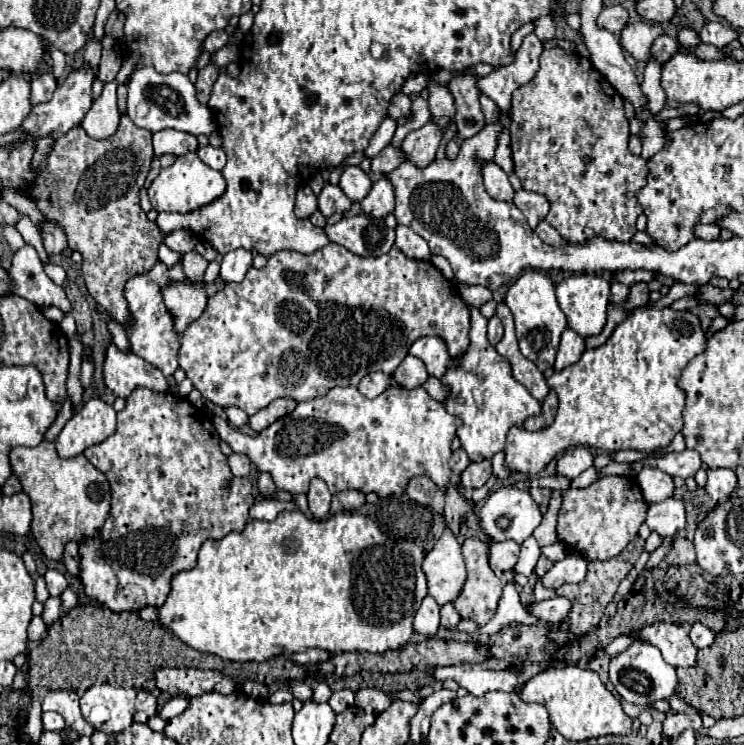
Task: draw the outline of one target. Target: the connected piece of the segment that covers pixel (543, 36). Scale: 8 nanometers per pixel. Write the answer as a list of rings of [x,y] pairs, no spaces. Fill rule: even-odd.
[[[544,15],[544,17],[540,17],[540,19],[536,19],[534,21],[536,23],[536,37],[540,39],[540,41],[550,41],[550,39],[554,39],[556,35],[554,35],[554,31],[556,31],[556,27],[554,27],[554,17],[552,15]]]

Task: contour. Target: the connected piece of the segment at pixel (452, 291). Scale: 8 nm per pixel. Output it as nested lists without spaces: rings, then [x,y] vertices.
[[[330,243],[312,255],[304,255],[298,251],[278,251],[276,255],[272,255],[268,259],[266,267],[262,267],[262,269],[252,267],[246,273],[244,281],[226,283],[226,287],[222,291],[218,291],[210,297],[204,315],[196,323],[192,323],[180,337],[180,367],[186,371],[186,375],[194,383],[194,389],[198,389],[204,399],[208,399],[220,407],[236,405],[236,407],[244,409],[248,415],[254,415],[256,411],[264,409],[268,403],[272,403],[278,397],[290,397],[300,403],[300,401],[308,401],[314,397],[322,397],[334,387],[342,387],[342,385],[356,387],[360,383],[360,379],[364,375],[368,375],[370,371],[382,371],[382,373],[390,375],[402,363],[402,359],[408,355],[410,345],[418,337],[436,335],[436,337],[444,339],[448,353],[454,361],[454,357],[460,357],[460,353],[464,353],[464,349],[468,347],[468,329],[470,329],[470,313],[468,313],[466,303],[458,295],[456,287],[450,281],[446,281],[432,263],[408,259],[396,245],[390,249],[388,255],[360,257],[360,255],[354,255],[352,251],[344,249],[342,245]]]

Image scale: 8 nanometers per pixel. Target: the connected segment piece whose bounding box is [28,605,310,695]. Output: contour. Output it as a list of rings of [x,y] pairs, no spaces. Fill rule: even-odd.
[[[74,607],[70,613],[62,615],[54,625],[48,627],[42,643],[34,649],[30,649],[30,677],[28,685],[30,689],[44,687],[44,689],[70,689],[82,695],[88,687],[96,683],[108,683],[115,687],[146,687],[152,679],[154,667],[196,667],[196,669],[210,669],[220,671],[230,677],[234,677],[236,685],[242,687],[248,679],[264,679],[264,685],[270,689],[270,693],[282,689],[290,681],[300,681],[302,675],[310,677],[310,667],[298,665],[292,659],[276,657],[266,663],[236,663],[236,661],[224,661],[220,657],[212,657],[210,653],[196,651],[188,647],[186,643],[178,641],[166,627],[152,621],[142,621],[138,613],[114,613],[106,607]],[[164,637],[164,641],[162,641]],[[178,645],[180,645],[180,663],[178,663]],[[115,672],[115,677],[114,677]]]

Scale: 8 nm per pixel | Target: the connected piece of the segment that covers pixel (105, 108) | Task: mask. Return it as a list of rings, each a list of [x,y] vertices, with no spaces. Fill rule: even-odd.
[[[118,81],[104,85],[102,95],[92,103],[90,111],[86,113],[84,121],[80,123],[84,127],[84,131],[94,139],[110,137],[118,129],[120,111],[116,105],[116,87],[118,87]]]

